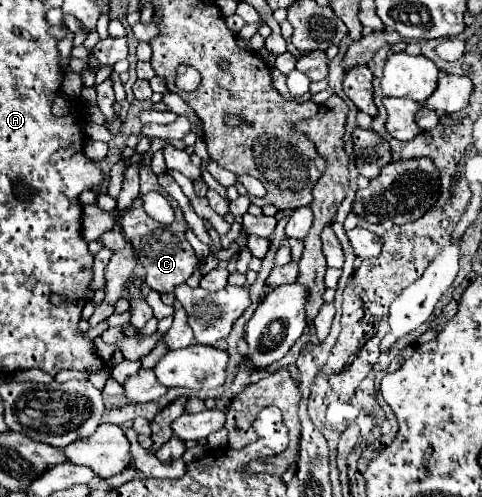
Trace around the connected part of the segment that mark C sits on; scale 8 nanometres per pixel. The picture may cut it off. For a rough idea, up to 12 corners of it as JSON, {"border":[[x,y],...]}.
{"border":[[136,198],[118,224],[146,270],[144,284],[172,292],[198,266],[176,200],[172,226]]}

